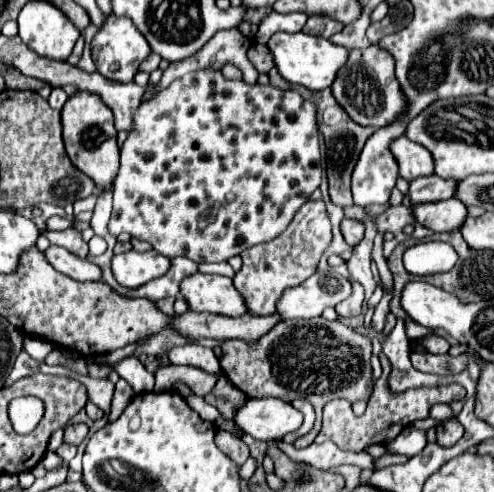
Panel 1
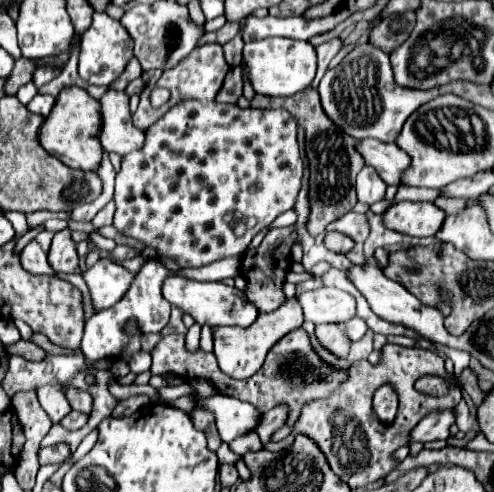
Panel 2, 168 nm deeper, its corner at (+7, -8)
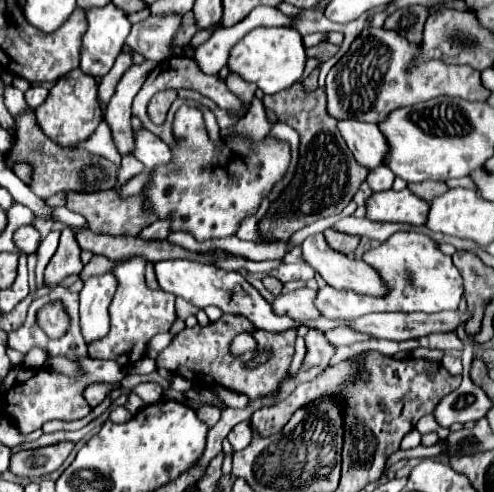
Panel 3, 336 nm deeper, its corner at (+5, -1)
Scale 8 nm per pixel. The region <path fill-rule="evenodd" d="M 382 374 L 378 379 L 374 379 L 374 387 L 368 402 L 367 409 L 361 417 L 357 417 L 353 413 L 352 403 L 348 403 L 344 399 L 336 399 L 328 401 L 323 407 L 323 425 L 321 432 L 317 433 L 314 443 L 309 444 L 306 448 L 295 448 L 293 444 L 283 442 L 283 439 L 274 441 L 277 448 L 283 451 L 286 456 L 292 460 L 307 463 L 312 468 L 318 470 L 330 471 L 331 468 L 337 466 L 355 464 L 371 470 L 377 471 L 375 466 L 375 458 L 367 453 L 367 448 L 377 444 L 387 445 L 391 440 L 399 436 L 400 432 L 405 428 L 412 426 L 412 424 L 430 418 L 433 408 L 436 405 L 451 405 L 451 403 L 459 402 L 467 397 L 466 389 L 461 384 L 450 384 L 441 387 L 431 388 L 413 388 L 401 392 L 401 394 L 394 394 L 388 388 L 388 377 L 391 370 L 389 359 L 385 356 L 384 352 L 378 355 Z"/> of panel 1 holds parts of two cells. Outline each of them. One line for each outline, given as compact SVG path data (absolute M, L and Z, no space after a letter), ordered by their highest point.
M384 352L379 353L378 357L383 373L380 378L374 379L374 387L372 387L372 393L364 414L361 417L357 417L353 413L352 403L348 403L347 400L336 399L328 401L322 411L323 425L321 426L321 432L317 433L314 443L321 444L331 441L343 451L363 453L370 446L391 443L391 440L399 436L400 432L405 428L418 421L430 418L436 405L451 405L451 403L459 402L467 397L466 389L461 384L413 388L405 390L401 394L394 394L388 388L388 377L391 370L389 359L387 359Z
M283 439L274 441L274 444L292 460L310 464L312 468L318 470L330 471L331 468L341 466L341 464L355 464L362 469L371 470L371 472L377 471L375 458L367 451L363 453L343 451L331 441L321 444L311 443L301 449L295 448L293 444L283 442Z

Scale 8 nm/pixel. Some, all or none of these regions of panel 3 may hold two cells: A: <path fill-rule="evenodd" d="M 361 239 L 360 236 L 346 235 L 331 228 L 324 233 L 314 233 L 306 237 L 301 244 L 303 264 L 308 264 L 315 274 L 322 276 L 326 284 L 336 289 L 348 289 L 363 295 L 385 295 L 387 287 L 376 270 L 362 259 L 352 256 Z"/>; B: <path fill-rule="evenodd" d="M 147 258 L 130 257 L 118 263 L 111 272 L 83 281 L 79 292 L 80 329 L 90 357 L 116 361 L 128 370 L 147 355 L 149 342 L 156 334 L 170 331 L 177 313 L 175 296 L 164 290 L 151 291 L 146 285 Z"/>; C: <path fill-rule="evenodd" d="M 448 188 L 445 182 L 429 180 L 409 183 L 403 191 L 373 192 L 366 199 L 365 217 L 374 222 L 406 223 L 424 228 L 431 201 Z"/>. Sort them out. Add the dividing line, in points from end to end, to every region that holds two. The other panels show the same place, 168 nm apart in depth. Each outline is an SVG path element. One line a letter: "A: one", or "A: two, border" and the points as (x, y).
A: two, border (323, 233), (323, 237), (332, 248), (351, 256)
B: two, border (111, 271), (117, 284), (108, 308), (109, 330), (99, 340), (88, 345)
C: two, border (406, 188), (418, 197), (429, 204)

